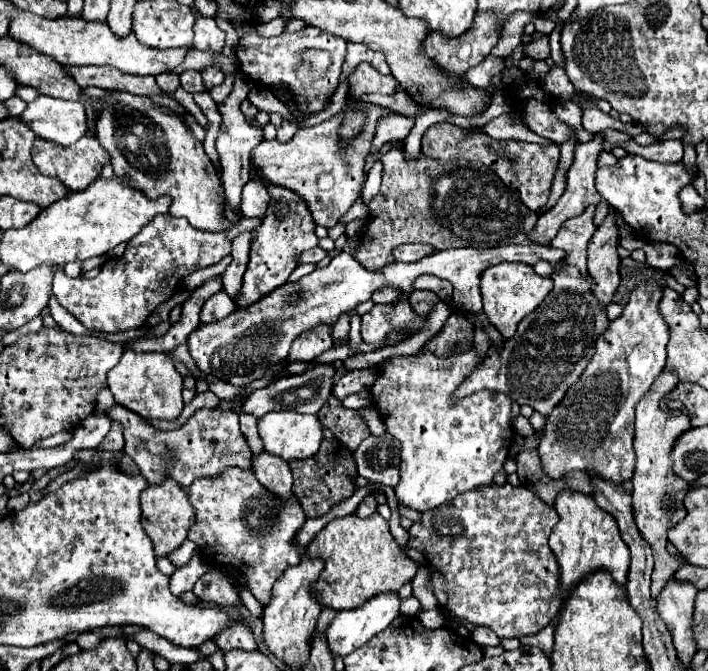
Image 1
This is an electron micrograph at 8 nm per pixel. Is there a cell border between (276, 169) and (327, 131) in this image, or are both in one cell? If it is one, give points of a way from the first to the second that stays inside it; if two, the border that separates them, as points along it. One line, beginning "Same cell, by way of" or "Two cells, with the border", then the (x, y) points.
Same cell, by way of (274, 175), (329, 140)

